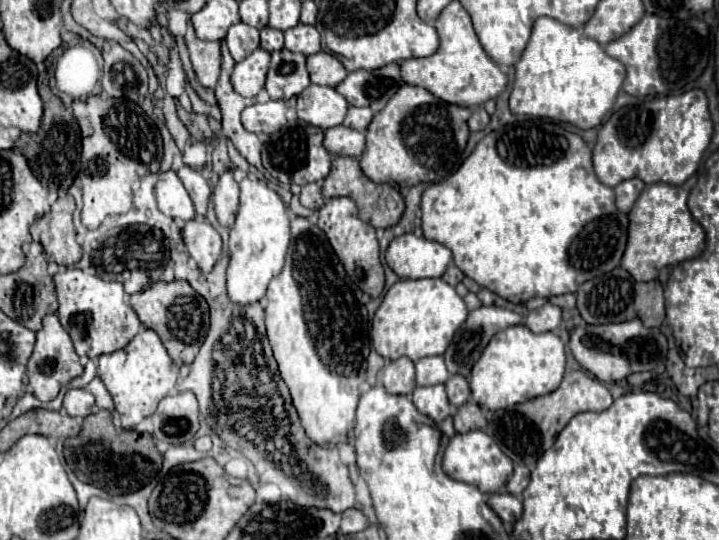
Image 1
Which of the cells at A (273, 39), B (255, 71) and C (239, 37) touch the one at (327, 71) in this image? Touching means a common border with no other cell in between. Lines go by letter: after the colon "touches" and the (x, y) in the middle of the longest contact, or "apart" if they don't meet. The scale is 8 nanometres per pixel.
A: apart
B: apart
C: apart

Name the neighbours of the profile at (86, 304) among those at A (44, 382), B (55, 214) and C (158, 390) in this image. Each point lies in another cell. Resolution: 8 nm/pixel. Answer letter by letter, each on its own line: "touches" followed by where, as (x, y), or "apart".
A: touches (67, 332)
B: touches (64, 266)
C: touches (121, 347)

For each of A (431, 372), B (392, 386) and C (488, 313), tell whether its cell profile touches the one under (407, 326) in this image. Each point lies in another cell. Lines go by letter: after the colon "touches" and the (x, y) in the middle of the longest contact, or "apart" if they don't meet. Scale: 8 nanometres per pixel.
A: touches (428, 356)
B: touches (401, 357)
C: touches (456, 332)

